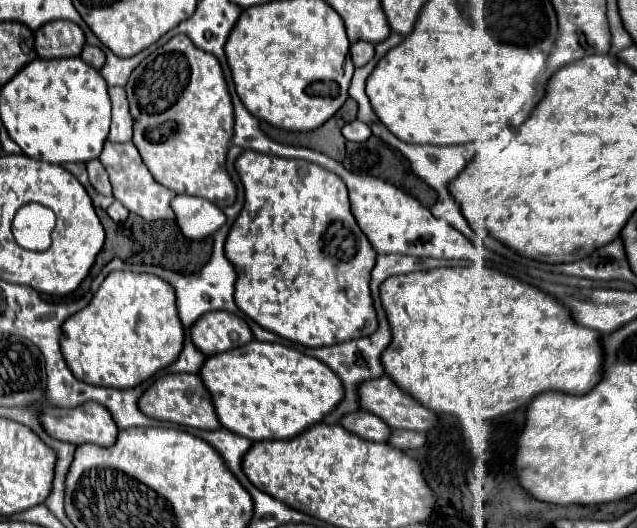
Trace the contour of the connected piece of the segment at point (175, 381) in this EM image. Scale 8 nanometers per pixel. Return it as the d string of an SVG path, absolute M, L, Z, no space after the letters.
M165 374L157 378L147 392L141 396L141 412L145 412L149 418L163 420L163 422L173 422L181 426L191 426L191 428L203 428L203 430L219 430L223 428L215 406L213 398L209 398L209 390L203 384L203 378L199 374Z

